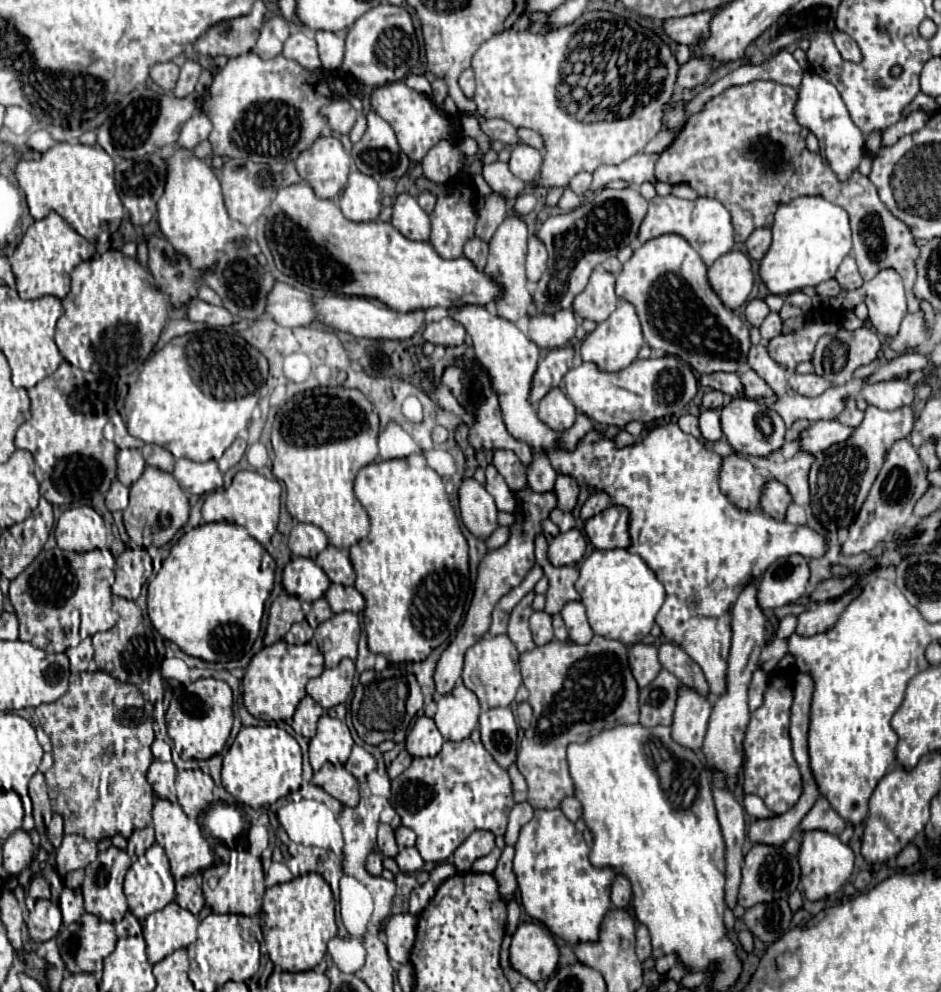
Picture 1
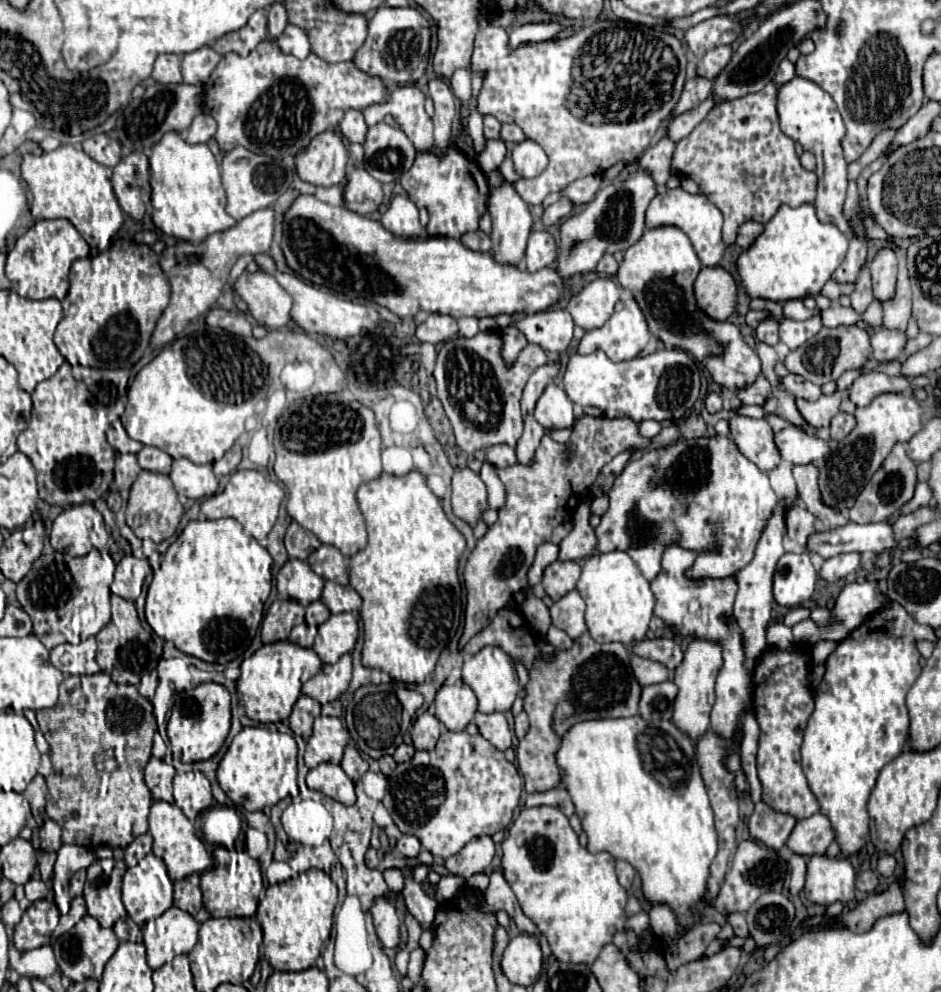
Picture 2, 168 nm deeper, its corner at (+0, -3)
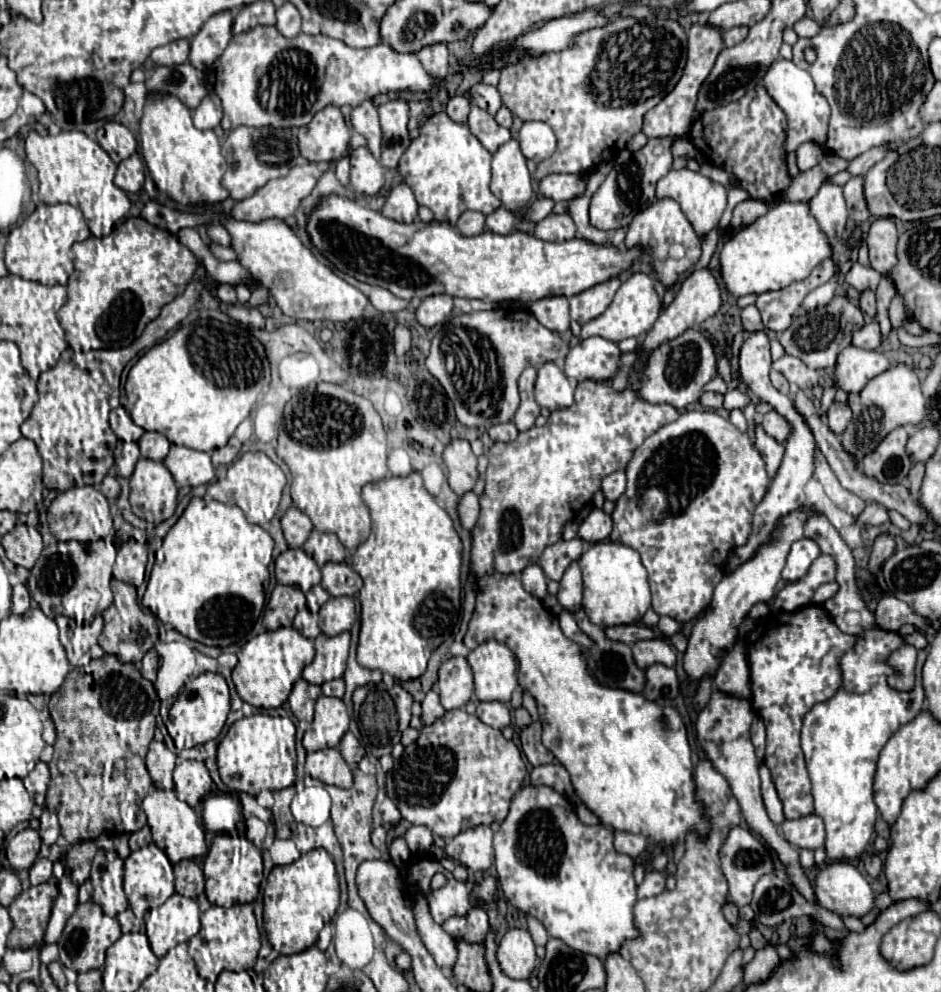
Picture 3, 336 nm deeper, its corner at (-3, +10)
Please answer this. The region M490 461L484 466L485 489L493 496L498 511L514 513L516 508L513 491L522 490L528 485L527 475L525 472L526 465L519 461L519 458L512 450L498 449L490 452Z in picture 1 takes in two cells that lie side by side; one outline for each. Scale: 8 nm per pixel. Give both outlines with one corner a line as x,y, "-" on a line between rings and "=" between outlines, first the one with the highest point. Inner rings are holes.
494,450
490,452
490,456
493,456
493,459
490,458
492,466
503,476
511,491
517,492
527,487
526,465
519,461
512,450
=
491,461
484,466
485,474
485,489
493,496
498,511
506,513
514,513
516,508
513,491
509,489
509,485
503,479
503,476
497,472
496,468
492,466

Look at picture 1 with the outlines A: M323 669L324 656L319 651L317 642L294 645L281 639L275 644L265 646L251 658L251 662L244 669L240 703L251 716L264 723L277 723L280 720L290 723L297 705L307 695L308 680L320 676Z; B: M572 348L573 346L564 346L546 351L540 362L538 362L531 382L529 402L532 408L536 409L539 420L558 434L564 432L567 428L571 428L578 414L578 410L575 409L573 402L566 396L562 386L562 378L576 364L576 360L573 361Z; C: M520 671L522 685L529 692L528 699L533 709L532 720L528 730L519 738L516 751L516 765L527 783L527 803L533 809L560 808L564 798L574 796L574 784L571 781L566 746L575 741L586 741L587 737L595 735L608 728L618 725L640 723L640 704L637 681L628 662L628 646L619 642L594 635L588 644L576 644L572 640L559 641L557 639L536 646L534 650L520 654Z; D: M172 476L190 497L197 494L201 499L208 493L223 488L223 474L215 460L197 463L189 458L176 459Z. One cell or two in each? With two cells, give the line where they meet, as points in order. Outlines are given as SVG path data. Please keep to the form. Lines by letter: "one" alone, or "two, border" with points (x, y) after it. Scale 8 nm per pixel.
A: one
B: two, border (561, 386), (553, 387), (538, 402), (536, 408)
C: one
D: one

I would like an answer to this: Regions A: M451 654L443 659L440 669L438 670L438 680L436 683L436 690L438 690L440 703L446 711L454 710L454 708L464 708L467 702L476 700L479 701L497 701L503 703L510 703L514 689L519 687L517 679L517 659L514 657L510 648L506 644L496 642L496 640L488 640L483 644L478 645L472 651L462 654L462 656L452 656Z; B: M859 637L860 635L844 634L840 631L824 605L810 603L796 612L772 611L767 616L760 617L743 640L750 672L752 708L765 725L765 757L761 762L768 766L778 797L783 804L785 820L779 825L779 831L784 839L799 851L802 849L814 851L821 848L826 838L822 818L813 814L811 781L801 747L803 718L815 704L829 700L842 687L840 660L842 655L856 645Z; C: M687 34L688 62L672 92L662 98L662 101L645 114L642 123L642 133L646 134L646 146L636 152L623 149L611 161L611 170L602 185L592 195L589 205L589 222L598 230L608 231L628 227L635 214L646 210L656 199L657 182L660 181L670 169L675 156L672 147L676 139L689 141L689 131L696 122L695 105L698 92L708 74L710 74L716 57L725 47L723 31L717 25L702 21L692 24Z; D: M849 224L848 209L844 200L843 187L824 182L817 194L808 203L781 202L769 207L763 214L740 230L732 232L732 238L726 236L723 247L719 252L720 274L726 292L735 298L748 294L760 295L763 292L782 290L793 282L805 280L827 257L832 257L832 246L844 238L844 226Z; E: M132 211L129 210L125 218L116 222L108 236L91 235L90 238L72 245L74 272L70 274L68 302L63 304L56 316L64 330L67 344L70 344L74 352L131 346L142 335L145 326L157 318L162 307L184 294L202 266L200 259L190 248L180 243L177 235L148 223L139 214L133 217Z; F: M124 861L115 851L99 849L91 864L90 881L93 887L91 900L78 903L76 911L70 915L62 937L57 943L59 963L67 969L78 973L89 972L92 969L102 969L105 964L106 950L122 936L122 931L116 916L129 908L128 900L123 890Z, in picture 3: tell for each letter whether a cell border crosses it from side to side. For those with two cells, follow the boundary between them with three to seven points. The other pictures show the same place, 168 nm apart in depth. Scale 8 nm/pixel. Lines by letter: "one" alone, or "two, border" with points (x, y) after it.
A: two, border (466, 654), (466, 661), (472, 672), (472, 694), (474, 697)
B: two, border (812, 813), (797, 818), (785, 819)
C: two, border (688, 133), (668, 135), (649, 138)
D: two, border (807, 203), (806, 206), (809, 213), (831, 246)
E: one
F: two, border (91, 898), (108, 915), (115, 917)

